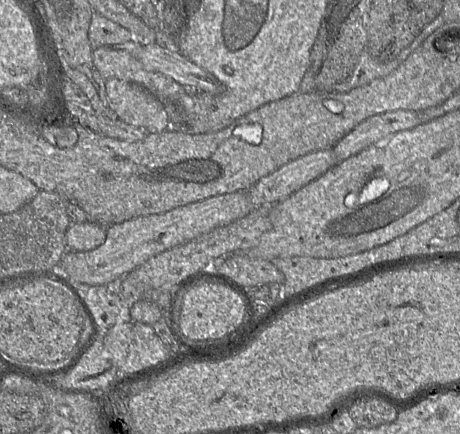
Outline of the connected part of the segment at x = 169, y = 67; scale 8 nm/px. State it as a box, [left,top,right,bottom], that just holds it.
[138,43,223,95]

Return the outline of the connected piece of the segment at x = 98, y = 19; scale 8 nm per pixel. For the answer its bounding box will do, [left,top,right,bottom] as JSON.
[88,12,135,50]

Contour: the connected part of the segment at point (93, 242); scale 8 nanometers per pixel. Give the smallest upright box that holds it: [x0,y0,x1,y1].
[65,221,106,252]

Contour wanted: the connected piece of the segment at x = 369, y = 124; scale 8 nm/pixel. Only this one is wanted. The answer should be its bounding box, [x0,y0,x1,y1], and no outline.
[331,111,419,162]

